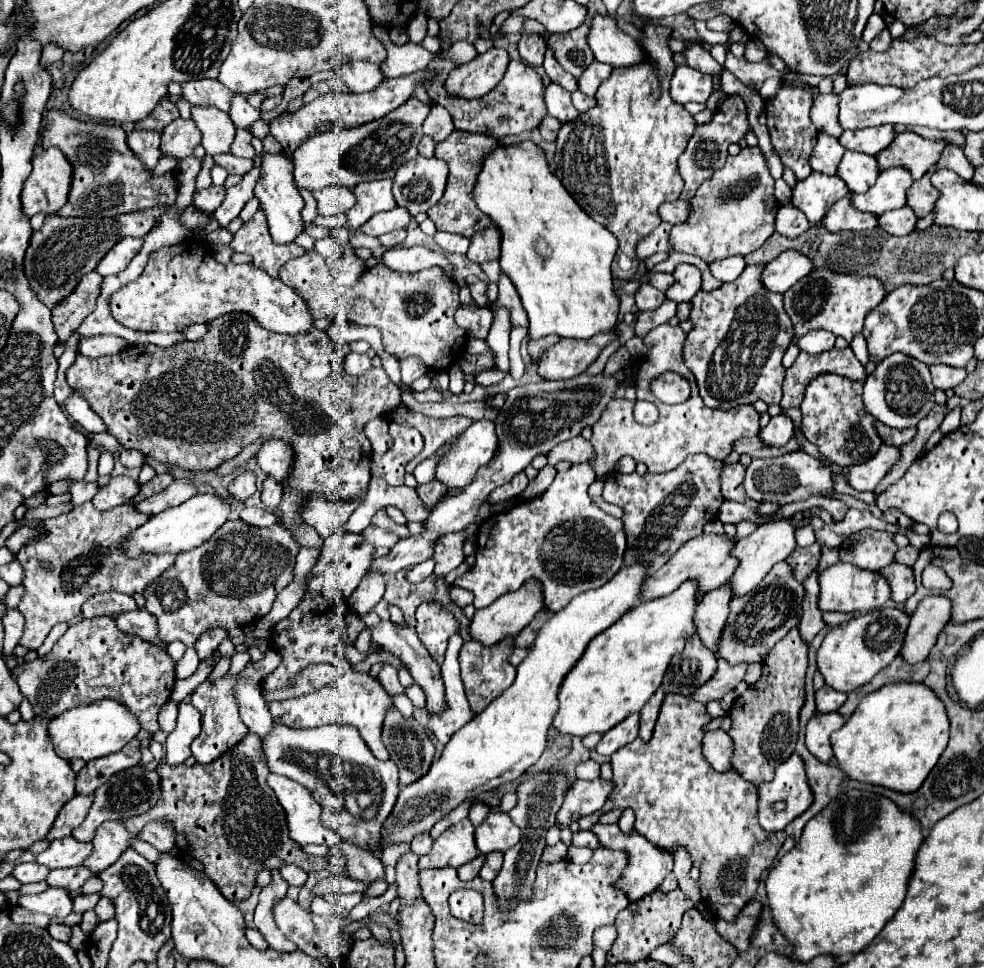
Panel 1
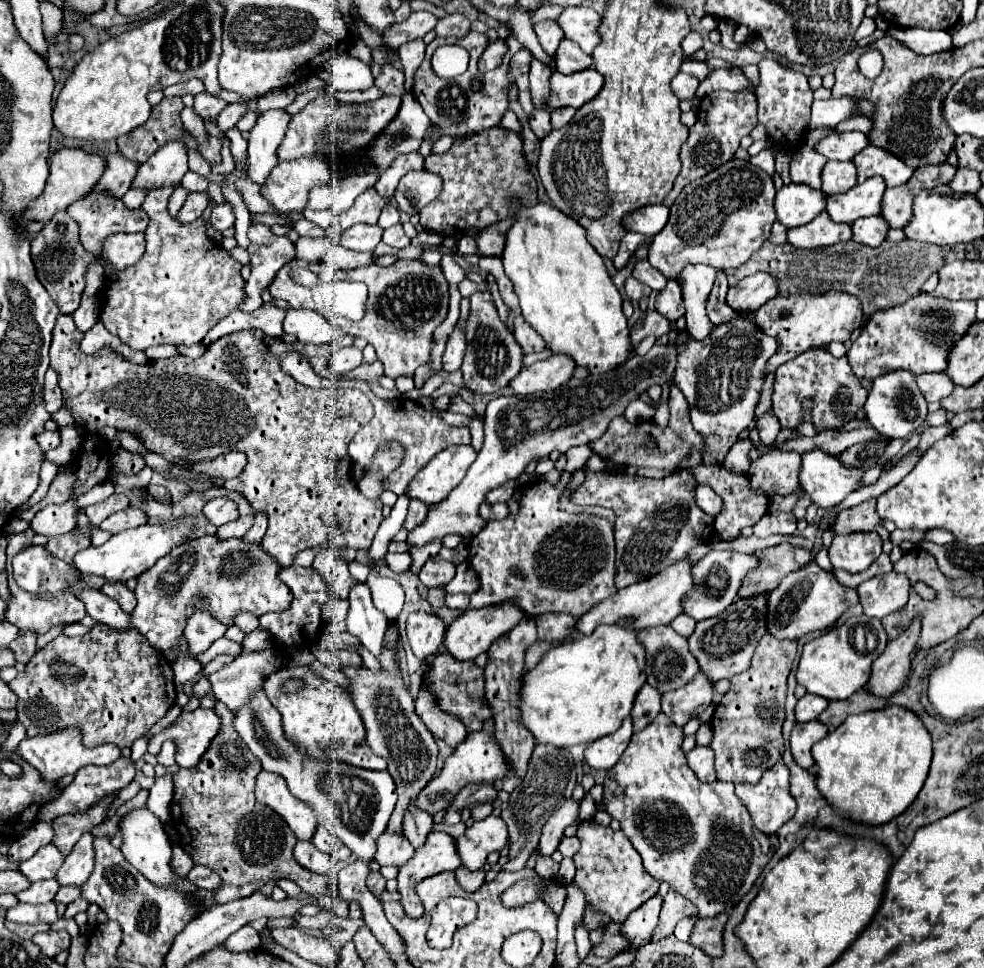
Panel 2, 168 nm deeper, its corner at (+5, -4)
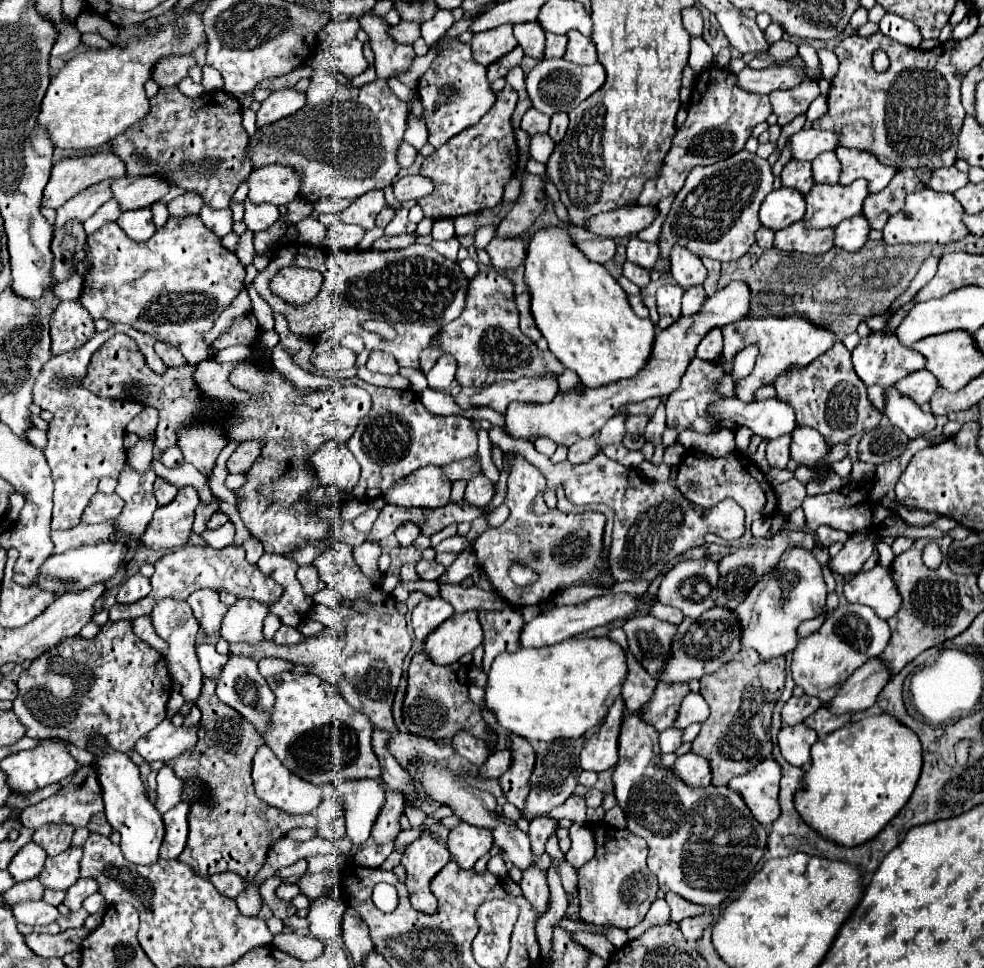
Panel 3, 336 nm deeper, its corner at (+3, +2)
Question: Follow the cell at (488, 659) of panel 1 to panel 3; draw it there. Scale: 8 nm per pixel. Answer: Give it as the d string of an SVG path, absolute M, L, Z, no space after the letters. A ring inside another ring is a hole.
M425 652L415 654L409 666L409 684L407 694L403 702L403 718L407 724L407 730L425 738L451 738L457 730L467 730L469 734L487 740L489 726L481 718L481 708L471 702L467 688L469 682L469 666L455 662L449 666L439 666L425 656Z

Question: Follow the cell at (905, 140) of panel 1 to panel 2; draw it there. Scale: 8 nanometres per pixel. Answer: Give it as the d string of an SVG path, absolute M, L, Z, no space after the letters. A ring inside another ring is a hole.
M867 146L859 154L855 154L853 164L857 166L857 182L865 182L867 178L881 176L889 188L901 186L913 174L913 168L903 164L899 158L889 154L883 148Z

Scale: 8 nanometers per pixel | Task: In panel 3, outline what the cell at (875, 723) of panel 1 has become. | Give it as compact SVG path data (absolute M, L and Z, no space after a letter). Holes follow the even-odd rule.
M893 714L867 716L827 734L811 746L811 770L805 772L795 808L821 836L855 846L877 836L907 804L921 774L921 740Z

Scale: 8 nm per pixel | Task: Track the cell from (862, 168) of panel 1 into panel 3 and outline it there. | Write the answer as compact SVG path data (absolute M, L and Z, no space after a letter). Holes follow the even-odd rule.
M823 152L813 160L813 180L817 184L837 184L841 176L841 162L835 152Z

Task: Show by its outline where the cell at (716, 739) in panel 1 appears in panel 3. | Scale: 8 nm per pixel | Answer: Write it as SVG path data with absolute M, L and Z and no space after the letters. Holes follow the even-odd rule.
M693 752L683 754L673 764L673 770L689 786L709 786L711 784L711 768L705 756L697 756Z

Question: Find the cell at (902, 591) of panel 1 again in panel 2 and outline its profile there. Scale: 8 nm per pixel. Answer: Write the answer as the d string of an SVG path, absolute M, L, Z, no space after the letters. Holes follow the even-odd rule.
M877 574L857 586L863 612L871 618L883 618L901 610L909 598L909 580L903 574Z

